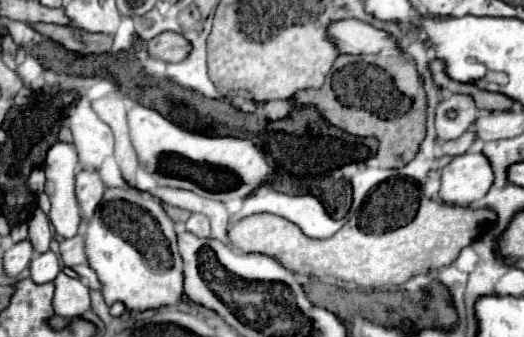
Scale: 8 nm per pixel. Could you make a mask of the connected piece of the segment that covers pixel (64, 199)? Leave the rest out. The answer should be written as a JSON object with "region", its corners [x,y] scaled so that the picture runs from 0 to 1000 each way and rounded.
{"region":[[[105,421],[94,445],[90,445],[90,469],[86,469],[86,516],[90,516],[90,540],[86,540],[86,576],[97,588],[97,665],[109,688],[113,706],[135,706],[147,694],[151,659],[155,659],[155,635],[151,635],[151,599],[143,582],[143,510],[147,510],[147,445],[139,439],[139,427],[132,421]]]}

